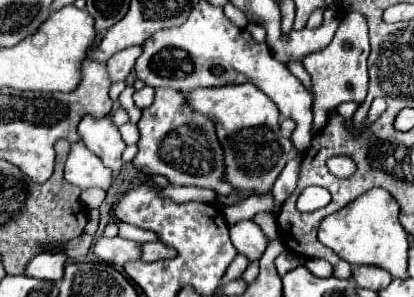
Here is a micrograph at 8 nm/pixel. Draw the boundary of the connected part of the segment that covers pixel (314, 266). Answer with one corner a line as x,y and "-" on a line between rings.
308,258
305,266
307,269
317,277
331,277
333,274
332,266
325,260

